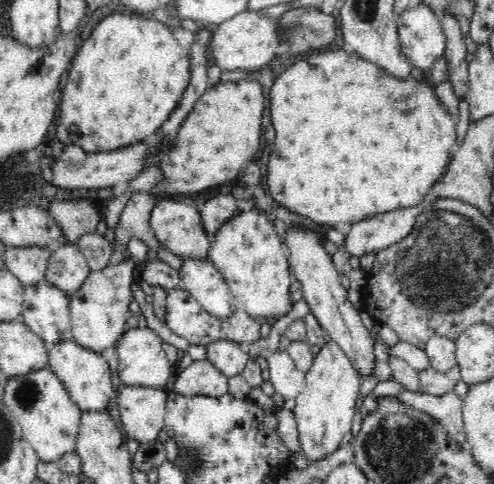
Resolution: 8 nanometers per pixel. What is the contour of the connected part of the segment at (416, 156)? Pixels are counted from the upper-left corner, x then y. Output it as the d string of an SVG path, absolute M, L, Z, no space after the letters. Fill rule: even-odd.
M343 49L324 54L310 54L304 59L297 59L275 79L270 88L269 99L270 115L276 135L272 144L274 147L271 145L266 152L266 185L278 204L282 204L284 208L292 210L300 216L308 217L319 224L333 227L341 223L353 225L372 216L376 217L377 213L393 212L398 208L411 208L422 203L424 196L446 173L452 150L458 143L456 142L457 118L446 111L438 101L434 86L425 85L411 76L406 81L399 81L396 76L386 72L376 64L364 61L356 53L346 53Z

